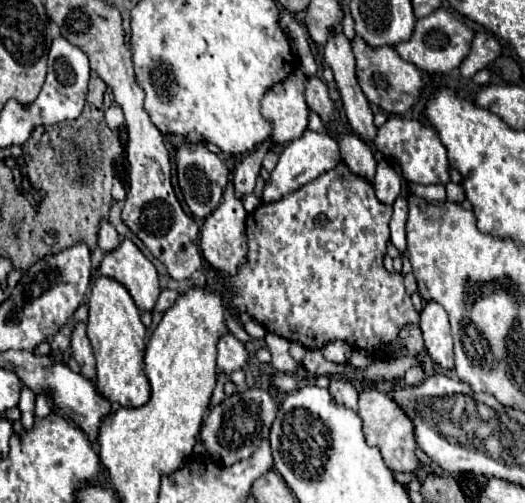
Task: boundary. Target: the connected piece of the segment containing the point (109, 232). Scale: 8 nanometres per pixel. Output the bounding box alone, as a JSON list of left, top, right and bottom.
[99,220,121,254]

